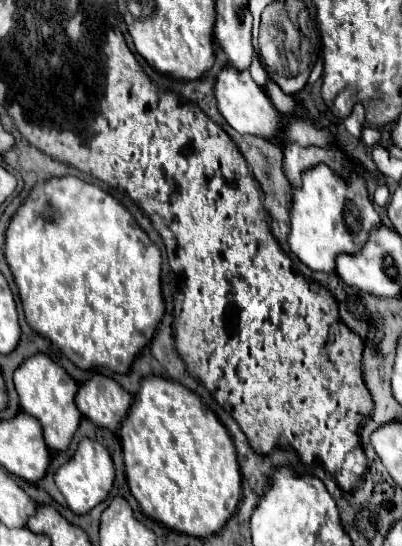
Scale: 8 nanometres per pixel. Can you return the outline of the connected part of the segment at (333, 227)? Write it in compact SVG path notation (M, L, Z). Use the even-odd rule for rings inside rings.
M327 164L303 172L303 186L291 188L289 206L289 248L311 270L333 272L337 254L357 252L373 226L379 226L379 214L367 192L363 178L351 174L347 180L331 170Z

